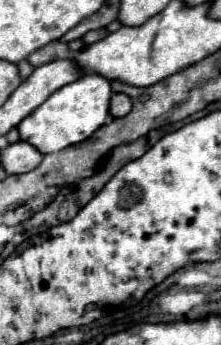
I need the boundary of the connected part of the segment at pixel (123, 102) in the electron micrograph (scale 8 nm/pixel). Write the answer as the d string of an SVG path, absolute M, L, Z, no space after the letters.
M115 93L111 97L111 107L109 107L111 117L125 117L129 111L131 111L131 99L125 93Z

